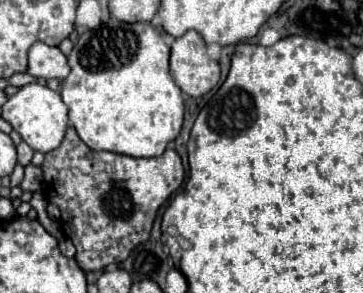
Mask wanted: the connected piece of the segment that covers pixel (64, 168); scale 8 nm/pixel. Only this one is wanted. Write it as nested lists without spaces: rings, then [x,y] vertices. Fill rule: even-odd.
[[[73,127],[67,129],[63,143],[55,151],[49,151],[45,155],[45,163],[41,169],[43,193],[51,203],[55,203],[61,209],[61,227],[73,241],[77,249],[75,261],[83,271],[101,271],[107,265],[117,265],[127,259],[133,247],[145,243],[149,239],[159,207],[181,187],[185,179],[185,169],[175,149],[167,149],[163,155],[151,159],[135,159],[109,151],[91,151],[79,139]]]

